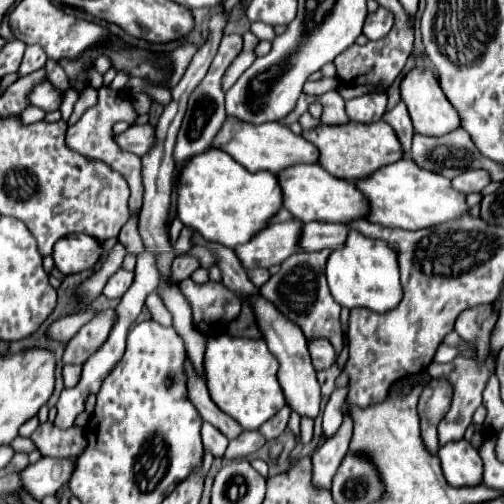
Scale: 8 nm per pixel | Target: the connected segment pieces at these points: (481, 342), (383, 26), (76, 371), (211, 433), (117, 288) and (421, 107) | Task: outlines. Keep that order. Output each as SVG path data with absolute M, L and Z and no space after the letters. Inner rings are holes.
M480 304L460 314L454 330L462 340L474 343L479 359L484 360L489 353L490 336L497 319L498 313L493 304Z
M380 6L374 14L366 16L362 34L368 40L380 40L380 38L384 38L388 34L388 30L392 28L392 24L394 24L394 14L388 8Z
M68 366L64 370L64 384L66 388L74 388L80 382L80 374L82 374L82 366ZM72 368L72 370L70 370ZM68 370L68 372L66 372Z
M204 422L202 424L202 444L204 444L204 448L208 448L212 452L212 456L222 458L226 446L228 446L228 438L224 438L224 434L220 434L220 430L216 430L212 424Z
M118 270L106 284L104 288L104 296L106 298L122 298L126 294L126 290L132 286L134 280L134 272L128 270Z
M416 66L412 68L400 82L400 94L402 94L402 102L406 104L414 130L420 134L446 134L448 130L456 130L460 128L460 118L456 114L456 110L450 106L450 102L446 100L436 76L432 70Z

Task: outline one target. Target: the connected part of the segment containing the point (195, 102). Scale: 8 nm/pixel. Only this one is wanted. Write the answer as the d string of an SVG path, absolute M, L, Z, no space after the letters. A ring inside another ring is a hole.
M224 34L220 50L218 50L218 54L216 54L204 82L200 82L200 86L192 92L192 98L188 102L188 110L186 110L178 140L176 140L176 160L186 160L186 158L192 158L192 156L204 152L210 146L212 138L216 136L216 130L220 130L220 126L226 118L222 78L224 78L224 72L228 70L228 66L236 60L236 56L240 52L242 52L242 36L240 34Z

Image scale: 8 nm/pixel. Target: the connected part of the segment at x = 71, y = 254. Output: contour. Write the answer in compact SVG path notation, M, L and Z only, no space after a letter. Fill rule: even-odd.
M72 234L54 246L54 264L62 274L78 274L94 268L104 254L102 242L88 234Z

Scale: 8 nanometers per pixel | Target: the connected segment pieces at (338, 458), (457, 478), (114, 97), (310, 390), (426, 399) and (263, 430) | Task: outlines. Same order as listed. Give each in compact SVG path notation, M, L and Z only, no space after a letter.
M344 418L340 430L332 438L328 438L322 448L318 448L312 454L314 484L318 488L330 488L332 486L332 478L334 478L340 462L344 460L346 452L348 452L350 438L352 438L352 422L348 422L348 418Z
M450 442L448 446L440 448L438 456L442 460L444 478L450 486L462 488L482 484L482 462L470 442Z
M100 90L98 92L98 104L88 108L84 112L84 116L74 124L74 126L68 126L68 132L66 132L66 144L76 150L78 154L86 156L88 160L98 160L98 162L104 162L106 166L110 166L112 170L120 172L124 176L124 180L128 182L130 186L130 200L128 200L128 206L130 206L130 216L134 216L136 212L140 212L140 198L144 194L144 186L140 186L140 158L136 154L128 154L124 150L120 150L116 146L116 142L112 142L112 126L120 120L132 124L136 120L136 112L132 108L132 100L130 100L130 94L124 92L124 90Z
M262 296L252 298L252 306L258 318L258 326L260 332L268 344L268 350L278 358L280 362L280 370L278 370L278 380L280 386L284 390L286 396L286 404L298 412L300 416L306 418L316 418L320 412L320 384L316 380L316 370L312 366L312 360L308 358L308 346L306 346L306 336L302 334L302 330L288 322L288 318L284 318L270 302L266 302Z
M434 378L426 384L426 388L420 394L418 402L418 416L420 416L420 430L422 440L430 452L438 452L438 438L436 438L436 426L448 412L448 406L452 402L452 384L446 378Z
M284 406L274 418L270 418L264 426L260 426L260 434L264 434L264 438L268 440L268 442L272 442L272 440L276 440L284 430L286 430L286 424L288 424L288 418L290 418L290 408L288 406Z

